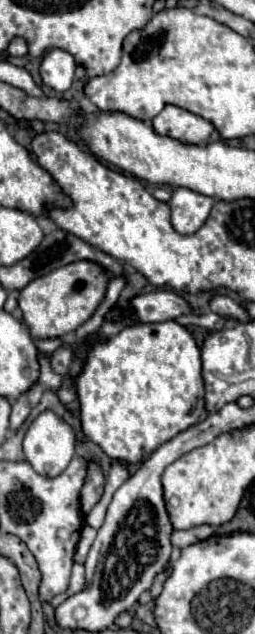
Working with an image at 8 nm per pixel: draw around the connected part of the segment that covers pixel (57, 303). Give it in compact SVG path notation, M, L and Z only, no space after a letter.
M73 262L35 278L19 294L19 308L23 312L25 326L33 338L57 338L71 334L99 308L105 298L107 284L109 276L95 262Z

